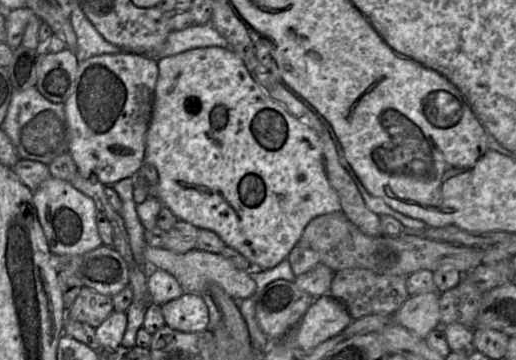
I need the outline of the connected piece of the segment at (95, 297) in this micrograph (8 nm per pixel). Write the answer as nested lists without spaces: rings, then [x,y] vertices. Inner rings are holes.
[[[83,286],[67,312],[67,317],[97,328],[112,311],[112,297]]]

